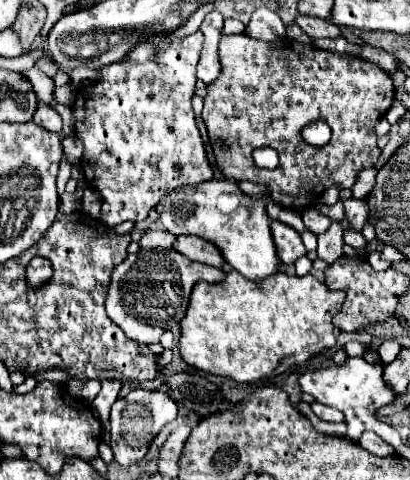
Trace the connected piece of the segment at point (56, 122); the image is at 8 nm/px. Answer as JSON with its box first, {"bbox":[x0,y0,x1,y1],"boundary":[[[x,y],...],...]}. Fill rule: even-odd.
{"bbox":[34,104,62,132],"boundary":[[[38,104],[38,110],[34,114],[34,124],[50,130],[50,132],[60,132],[62,130],[62,118],[60,114],[48,106],[48,104]]]}

